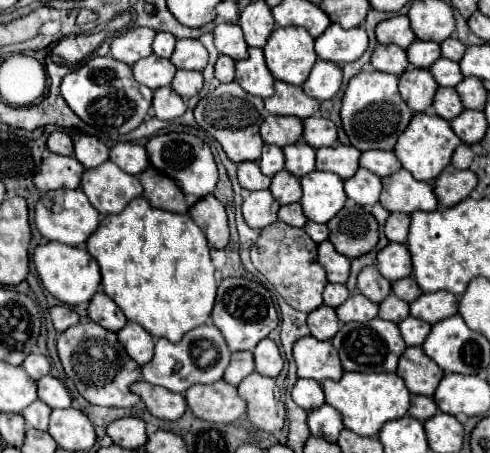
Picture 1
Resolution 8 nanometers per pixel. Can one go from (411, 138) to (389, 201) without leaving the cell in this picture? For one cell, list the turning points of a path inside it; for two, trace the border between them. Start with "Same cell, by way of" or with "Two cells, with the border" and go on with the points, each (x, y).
Two cells, with the border (402, 168), (407, 169), (409, 172), (411, 172), (411, 174), (415, 176), (417, 180), (424, 180), (432, 183)

